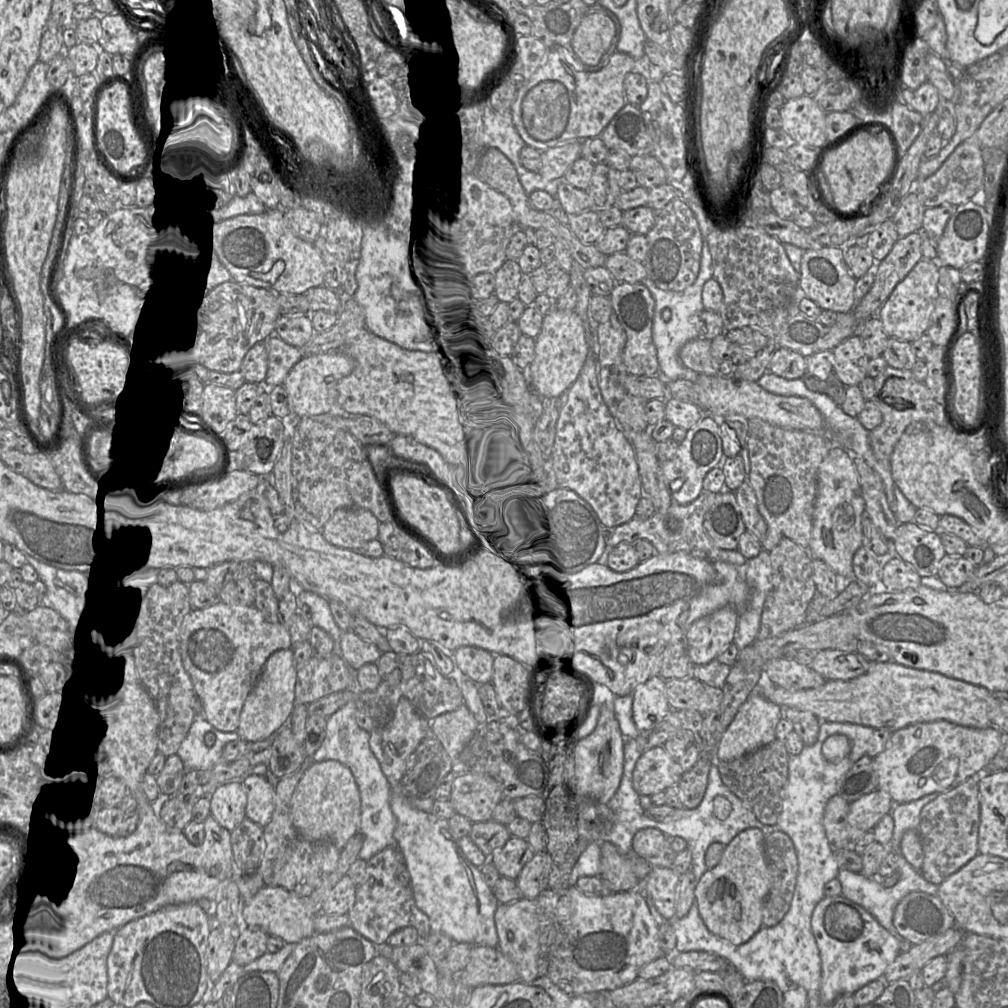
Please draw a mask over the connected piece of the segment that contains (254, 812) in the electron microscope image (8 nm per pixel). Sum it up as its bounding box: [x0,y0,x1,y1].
[241,776,275,826]

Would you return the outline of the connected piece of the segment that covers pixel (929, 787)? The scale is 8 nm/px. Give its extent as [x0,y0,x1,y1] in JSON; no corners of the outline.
[873,721,1003,803]

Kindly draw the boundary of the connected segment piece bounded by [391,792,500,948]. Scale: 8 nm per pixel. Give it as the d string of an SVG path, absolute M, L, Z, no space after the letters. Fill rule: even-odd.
M393 792L391 809L396 819L394 846L400 851L405 862L416 905L429 917L433 933L444 934L454 943L497 948L494 914L500 903L495 898L492 888L483 880L480 867L473 865L464 855L448 821L414 808L399 792Z

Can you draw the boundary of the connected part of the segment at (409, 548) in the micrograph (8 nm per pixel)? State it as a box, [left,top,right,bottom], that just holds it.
[377,523,435,569]

